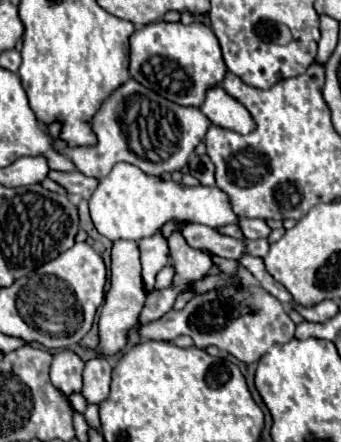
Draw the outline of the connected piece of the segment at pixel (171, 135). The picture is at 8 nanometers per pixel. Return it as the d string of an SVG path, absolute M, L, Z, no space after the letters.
M128 79L124 85L112 91L108 99L104 99L98 113L92 117L96 145L70 147L68 143L64 143L64 139L60 139L60 121L48 123L46 133L52 139L54 151L66 155L80 173L104 179L104 175L108 175L108 171L120 161L136 165L148 175L164 175L182 169L188 163L188 157L192 155L196 145L204 139L210 125L212 123L204 119L204 113L200 109L180 107L156 95L152 89L136 83L134 79Z

